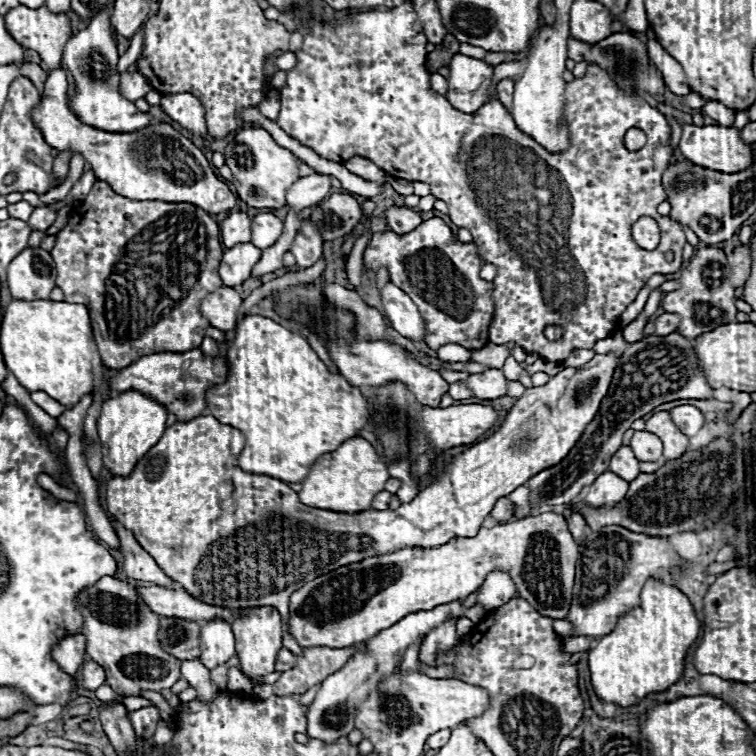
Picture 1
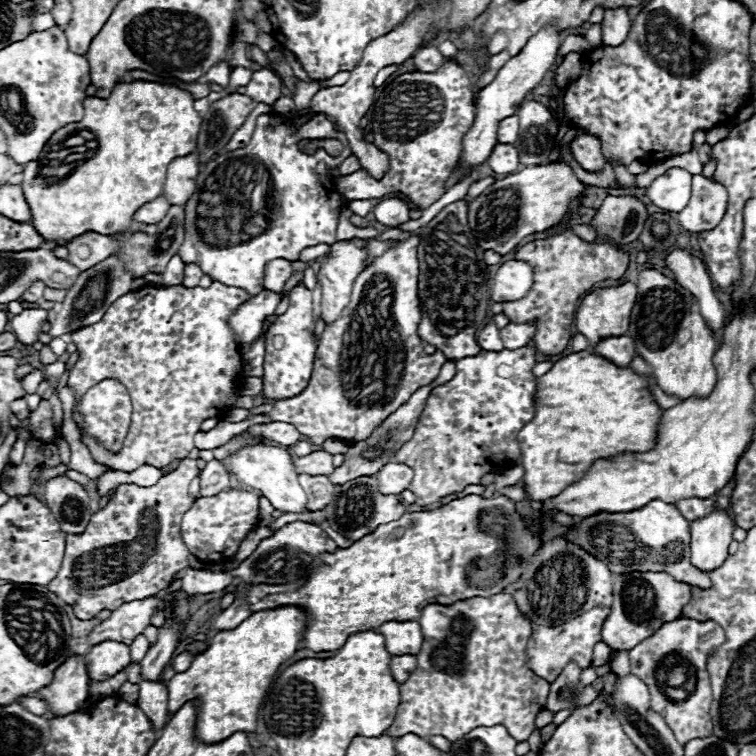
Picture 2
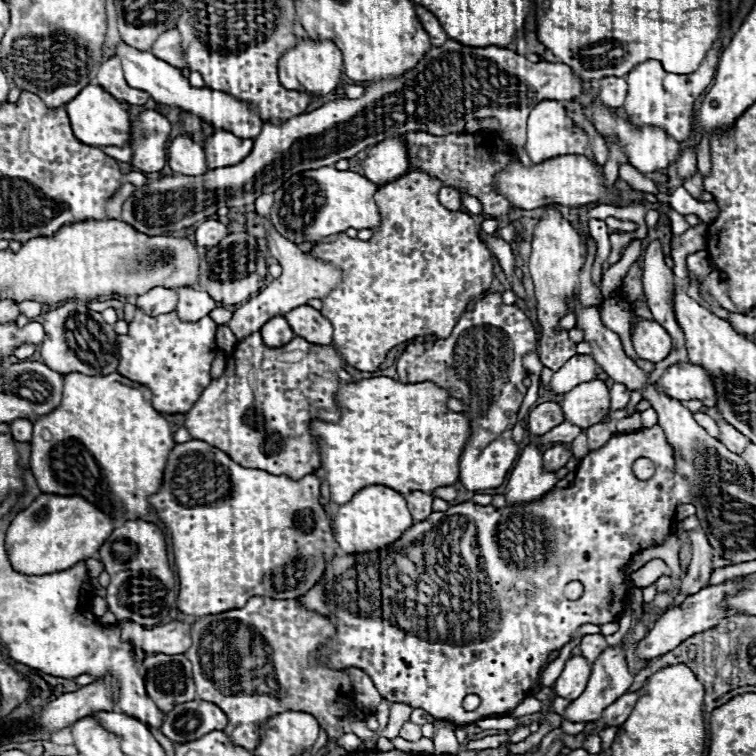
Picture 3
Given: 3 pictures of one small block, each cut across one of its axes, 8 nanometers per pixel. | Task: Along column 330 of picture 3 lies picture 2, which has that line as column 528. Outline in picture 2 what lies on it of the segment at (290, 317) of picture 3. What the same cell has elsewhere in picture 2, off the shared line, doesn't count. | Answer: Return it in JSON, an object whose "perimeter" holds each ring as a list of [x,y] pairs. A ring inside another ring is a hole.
{"perimeter":[[[510,322],[508,326],[504,326],[500,330],[500,338],[504,342],[504,348],[508,348],[508,350],[516,350],[516,348],[526,346],[532,336],[534,336],[534,326],[532,324]]]}

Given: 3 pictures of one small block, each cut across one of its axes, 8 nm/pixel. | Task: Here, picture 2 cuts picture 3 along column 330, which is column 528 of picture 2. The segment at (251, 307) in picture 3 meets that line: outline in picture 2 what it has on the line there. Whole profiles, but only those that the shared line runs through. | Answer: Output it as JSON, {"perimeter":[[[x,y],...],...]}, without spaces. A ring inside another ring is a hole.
{"perimeter":[[[508,260],[504,262],[496,276],[492,286],[492,300],[494,302],[512,302],[522,298],[534,282],[532,268],[522,260]]]}

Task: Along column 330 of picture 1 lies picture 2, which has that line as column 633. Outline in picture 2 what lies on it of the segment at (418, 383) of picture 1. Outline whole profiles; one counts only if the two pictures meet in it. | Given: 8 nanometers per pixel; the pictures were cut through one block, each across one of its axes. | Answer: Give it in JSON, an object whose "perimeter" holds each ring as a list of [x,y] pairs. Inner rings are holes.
{"perimeter":[[[618,336],[618,338],[606,338],[596,346],[596,354],[610,360],[612,364],[626,368],[630,366],[632,358],[636,356],[636,346],[630,336]]]}

